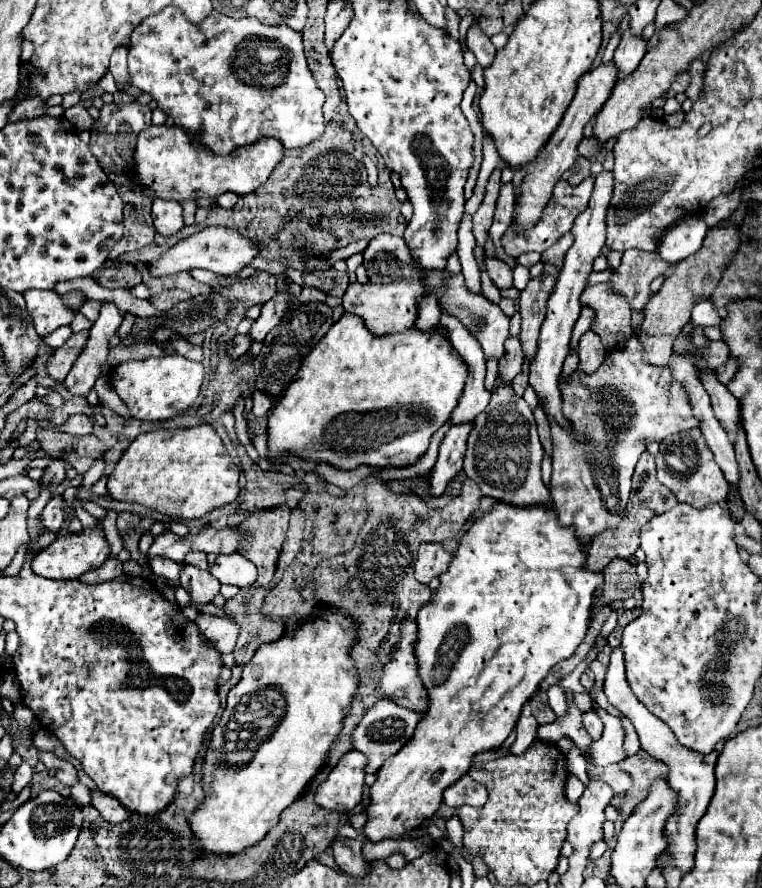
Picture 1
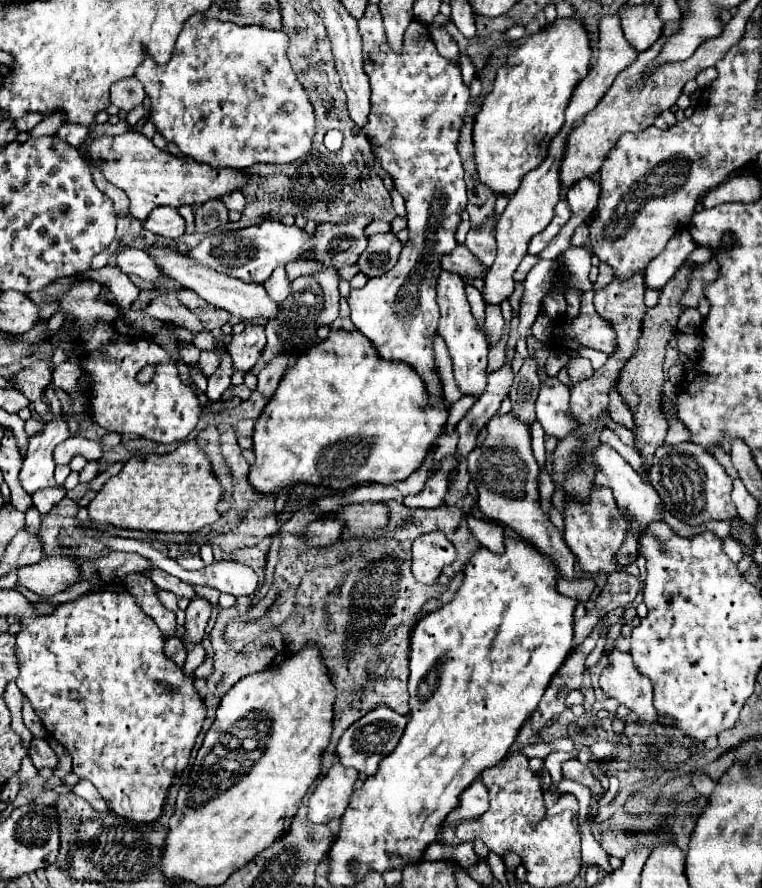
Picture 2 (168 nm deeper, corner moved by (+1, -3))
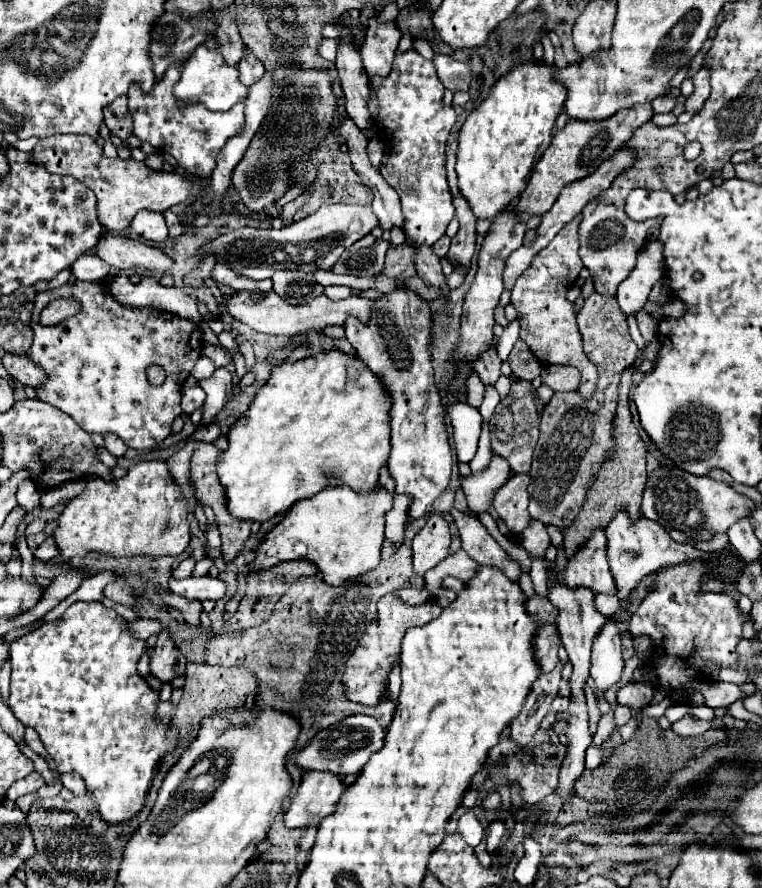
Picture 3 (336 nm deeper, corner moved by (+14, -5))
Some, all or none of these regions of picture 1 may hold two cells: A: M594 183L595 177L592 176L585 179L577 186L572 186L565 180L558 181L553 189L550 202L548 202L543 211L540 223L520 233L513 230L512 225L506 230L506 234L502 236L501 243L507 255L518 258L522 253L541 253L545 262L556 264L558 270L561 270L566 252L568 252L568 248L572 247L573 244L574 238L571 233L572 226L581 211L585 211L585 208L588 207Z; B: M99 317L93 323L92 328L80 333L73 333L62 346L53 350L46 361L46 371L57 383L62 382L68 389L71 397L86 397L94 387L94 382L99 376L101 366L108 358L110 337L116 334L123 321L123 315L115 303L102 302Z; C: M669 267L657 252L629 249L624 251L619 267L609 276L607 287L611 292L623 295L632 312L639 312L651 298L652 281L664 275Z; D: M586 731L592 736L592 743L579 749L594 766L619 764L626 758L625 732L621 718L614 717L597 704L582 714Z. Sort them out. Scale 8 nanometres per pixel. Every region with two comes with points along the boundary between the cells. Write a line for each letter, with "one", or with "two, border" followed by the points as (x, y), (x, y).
A: two, border (570, 232), (565, 233), (543, 256)
B: two, border (88, 333), (84, 347), (71, 369), (62, 379), (62, 382)
C: one
D: two, border (593, 707), (602, 723), (601, 735), (593, 740)

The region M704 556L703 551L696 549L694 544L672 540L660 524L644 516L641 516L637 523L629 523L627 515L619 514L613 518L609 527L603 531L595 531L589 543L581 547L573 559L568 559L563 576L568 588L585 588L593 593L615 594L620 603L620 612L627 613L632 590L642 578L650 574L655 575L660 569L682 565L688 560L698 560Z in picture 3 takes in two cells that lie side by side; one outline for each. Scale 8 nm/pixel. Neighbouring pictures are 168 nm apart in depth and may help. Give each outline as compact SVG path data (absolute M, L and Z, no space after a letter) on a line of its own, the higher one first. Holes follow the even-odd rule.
M619 514L613 518L609 527L604 529L607 539L607 560L615 583L615 595L618 596L620 612L627 613L631 602L632 590L650 574L655 575L660 569L674 565L682 565L688 560L704 558L702 550L694 544L679 543L672 540L661 528L660 524L641 516L637 523L629 523L627 515Z
M595 531L589 543L581 547L573 559L568 559L568 564L563 573L565 586L571 589L590 589L593 593L615 594L615 583L610 565L607 560L607 539L605 531Z

